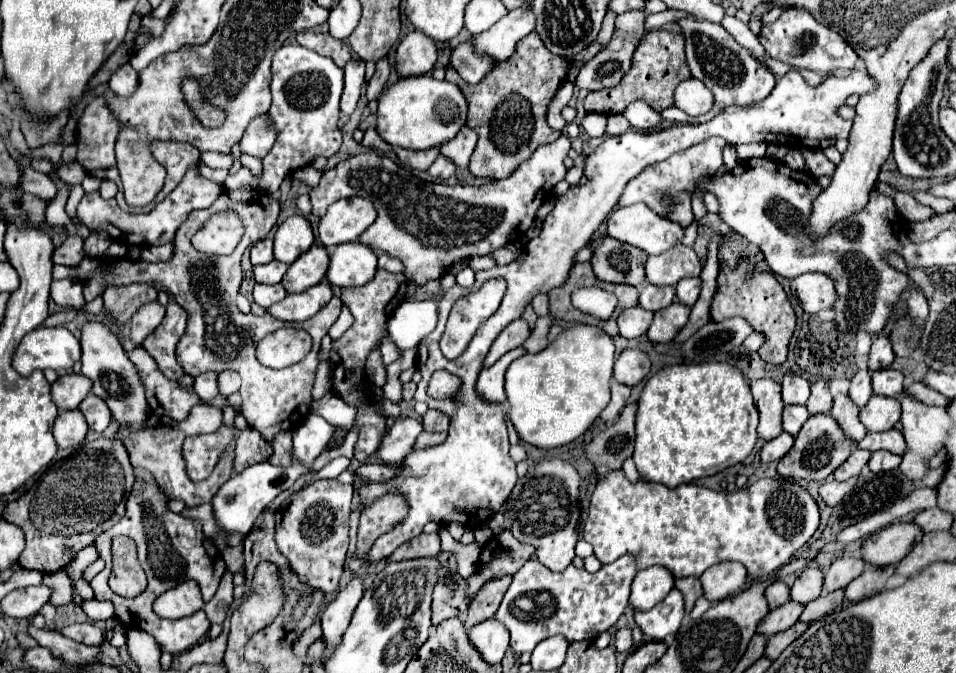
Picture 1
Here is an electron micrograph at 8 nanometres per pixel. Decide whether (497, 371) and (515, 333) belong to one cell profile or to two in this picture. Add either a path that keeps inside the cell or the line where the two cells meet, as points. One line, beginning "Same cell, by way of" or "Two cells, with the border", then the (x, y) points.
Two cells, with the border (483, 367), (492, 367), (500, 358), (502, 358), (502, 356), (504, 356), (504, 354), (507, 354), (508, 352), (510, 352), (510, 350), (522, 347)

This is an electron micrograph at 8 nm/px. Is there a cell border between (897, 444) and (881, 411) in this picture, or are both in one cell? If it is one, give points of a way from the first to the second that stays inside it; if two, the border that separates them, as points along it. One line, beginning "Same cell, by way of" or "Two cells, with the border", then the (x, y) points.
Two cells, with the border (867, 432), (880, 433), (895, 428)

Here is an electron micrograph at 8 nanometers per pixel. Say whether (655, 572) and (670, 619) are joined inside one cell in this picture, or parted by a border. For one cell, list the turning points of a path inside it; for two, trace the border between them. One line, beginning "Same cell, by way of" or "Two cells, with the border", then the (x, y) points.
Two cells, with the border (634, 611), (650, 610), (650, 608), (662, 602), (670, 593), (670, 590), (675, 587)

